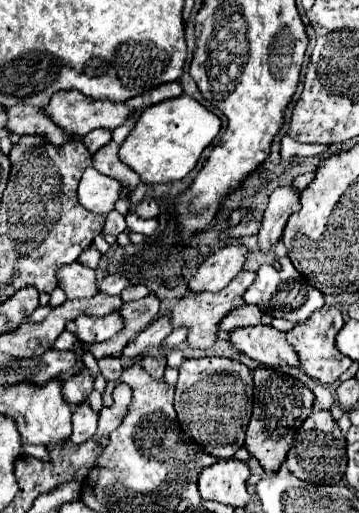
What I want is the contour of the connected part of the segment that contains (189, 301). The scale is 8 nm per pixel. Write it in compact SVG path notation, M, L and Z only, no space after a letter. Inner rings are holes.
M242 271L238 273L228 287L224 287L222 291L218 293L186 293L180 303L174 307L172 311L172 329L188 329L188 337L186 337L186 343L190 349L208 349L208 347L214 347L218 343L218 333L220 333L220 323L222 319L234 311L234 309L240 309L240 307L246 307L246 301L244 301L244 291L254 283L256 279L256 273L252 271Z

